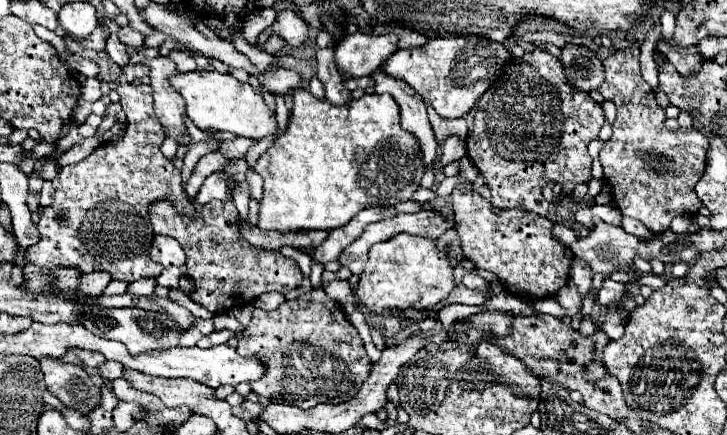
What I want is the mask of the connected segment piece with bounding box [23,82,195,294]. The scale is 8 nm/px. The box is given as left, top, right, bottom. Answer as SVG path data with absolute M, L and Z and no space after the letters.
M123 82L117 92L127 116L123 136L115 142L101 144L85 160L61 168L51 182L55 188L55 202L51 208L43 210L39 220L39 244L27 250L27 282L23 286L33 294L49 294L59 264L75 264L81 274L105 270L113 280L123 282L157 278L161 266L147 254L153 242L147 206L159 196L173 196L173 204L179 212L195 212L183 192L181 172L175 170L171 160L159 150L165 132L157 116L153 116L153 90L143 84Z

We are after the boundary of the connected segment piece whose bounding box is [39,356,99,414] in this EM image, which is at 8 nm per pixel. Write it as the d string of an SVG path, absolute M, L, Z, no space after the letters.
M43 356L39 362L47 382L47 390L53 392L67 408L75 408L83 414L89 414L97 406L99 388L91 382L85 368L65 364L49 356Z

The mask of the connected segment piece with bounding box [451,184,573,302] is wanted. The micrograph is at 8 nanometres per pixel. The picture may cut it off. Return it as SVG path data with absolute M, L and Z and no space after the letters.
M457 184L451 200L465 258L493 272L507 292L529 302L549 298L569 282L573 252L551 236L553 222L523 208L495 208L471 190L471 184Z

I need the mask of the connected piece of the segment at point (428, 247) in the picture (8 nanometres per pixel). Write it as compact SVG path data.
M401 232L399 236L379 242L371 248L357 286L357 298L371 310L371 314L383 314L385 310L405 310L411 306L425 310L435 308L443 298L449 296L453 288L453 266L447 252L439 250L433 238Z

